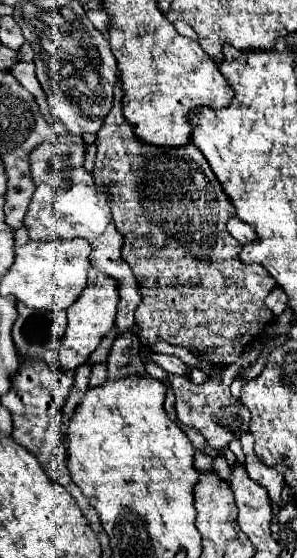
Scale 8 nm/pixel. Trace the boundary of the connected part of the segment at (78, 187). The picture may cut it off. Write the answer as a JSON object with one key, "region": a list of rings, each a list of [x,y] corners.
{"region":[[[61,143],[53,145],[39,145],[31,151],[29,163],[31,163],[31,177],[35,181],[35,193],[29,203],[27,215],[23,219],[23,225],[27,227],[27,235],[33,241],[51,241],[51,239],[73,239],[83,237],[91,243],[91,265],[101,271],[103,275],[109,275],[117,281],[119,287],[119,311],[115,317],[115,333],[123,335],[135,325],[135,309],[141,303],[139,283],[127,265],[127,261],[121,257],[123,237],[117,233],[115,223],[111,219],[111,209],[107,195],[99,193],[99,189],[93,183],[91,173],[83,167],[85,151],[65,151],[61,153]]]}

